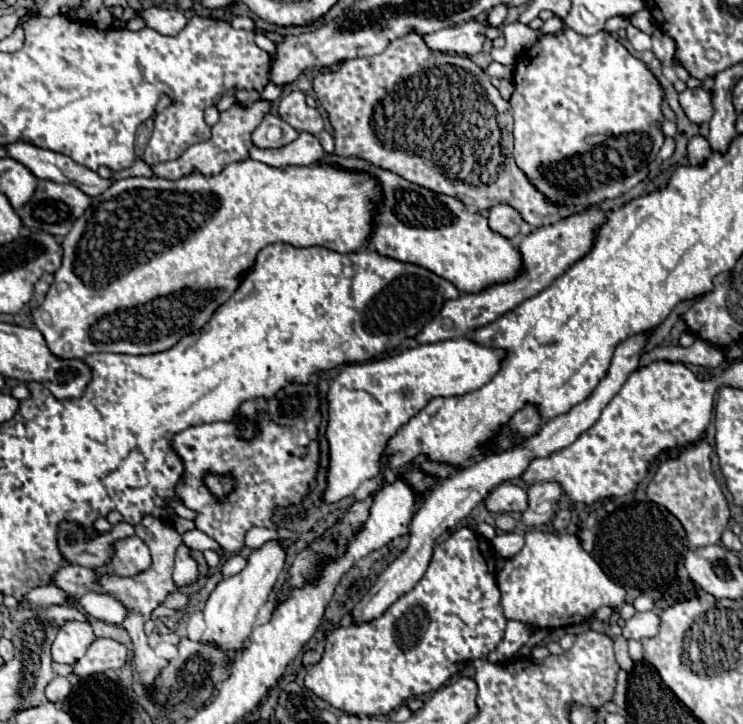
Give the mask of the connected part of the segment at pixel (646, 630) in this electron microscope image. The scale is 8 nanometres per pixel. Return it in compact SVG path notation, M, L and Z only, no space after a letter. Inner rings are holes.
M636 612L622 626L622 636L626 640L630 640L630 638L642 640L642 638L654 636L654 634L658 634L658 622L660 622L660 618L654 612Z

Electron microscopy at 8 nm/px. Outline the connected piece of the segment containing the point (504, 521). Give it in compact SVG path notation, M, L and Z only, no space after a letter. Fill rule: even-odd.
M498 514L496 516L496 528L502 532L512 532L516 526L516 520L510 514Z

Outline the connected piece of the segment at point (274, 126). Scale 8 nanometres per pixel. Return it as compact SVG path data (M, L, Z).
M266 114L260 126L252 134L252 142L258 148L282 148L298 138L298 130L280 120L274 114Z

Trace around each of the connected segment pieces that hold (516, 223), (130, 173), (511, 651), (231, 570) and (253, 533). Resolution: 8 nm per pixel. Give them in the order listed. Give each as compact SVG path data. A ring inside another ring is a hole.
M496 204L490 208L488 214L488 222L490 228L506 238L514 238L520 232L520 224L522 224L522 216L518 214L518 210L514 210L508 204Z
M138 158L138 162L134 162L134 166L130 166L130 168L122 170L122 172L113 173L112 179L118 181L122 178L142 176L146 176L146 178L152 178L152 176L154 176L154 172L152 172L152 168L150 168L146 162L142 162L142 158Z
M510 620L508 626L506 626L504 640L496 646L496 650L492 650L488 654L488 660L490 662L506 662L506 660L510 660L528 642L530 634L532 634L530 626L526 626L524 622Z
M234 554L232 558L228 558L228 560L222 564L220 572L222 572L224 576L234 576L234 574L242 572L242 570L244 570L244 566L246 566L246 558L244 558L244 556L240 556L240 554Z
M252 528L246 534L246 546L248 548L260 548L262 544L270 542L270 540L282 540L282 536L278 534L278 530L268 530L268 528Z

